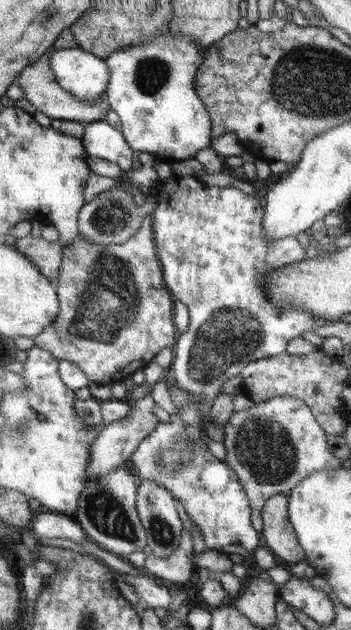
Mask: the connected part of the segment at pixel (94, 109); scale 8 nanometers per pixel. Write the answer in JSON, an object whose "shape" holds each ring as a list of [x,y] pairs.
{"shape":[[[65,29],[65,32],[61,31],[60,33],[61,40],[57,40],[57,44],[53,44],[53,47],[44,56],[41,56],[40,60],[37,60],[31,66],[25,67],[20,72],[16,78],[17,84],[21,86],[25,98],[35,106],[37,111],[46,114],[51,120],[76,121],[85,124],[102,121],[102,117],[107,116],[109,112],[109,109],[106,110],[107,106],[103,104],[105,95],[93,102],[81,102],[56,80],[53,68],[50,65],[49,53],[55,51],[55,48],[73,49],[73,46],[77,44],[75,36],[71,34],[71,29]]]}

